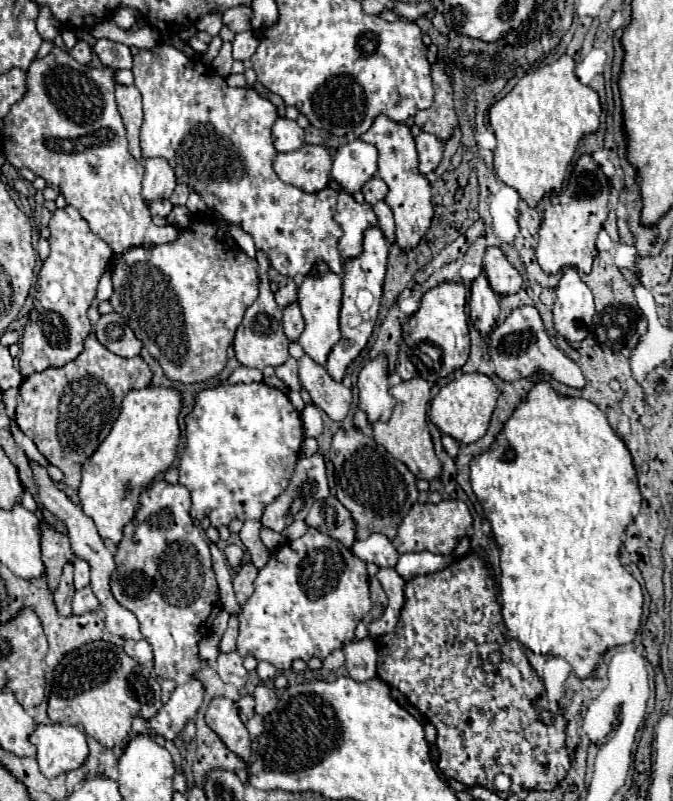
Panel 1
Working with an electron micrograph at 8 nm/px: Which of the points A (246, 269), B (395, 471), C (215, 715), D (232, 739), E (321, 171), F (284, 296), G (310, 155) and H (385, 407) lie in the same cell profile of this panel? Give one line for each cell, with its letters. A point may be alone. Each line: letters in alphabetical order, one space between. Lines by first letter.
A
B
C D
E G
F
H

